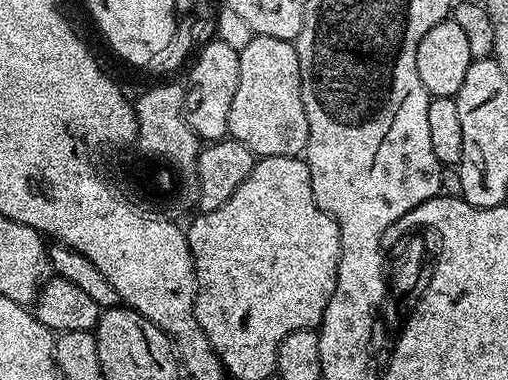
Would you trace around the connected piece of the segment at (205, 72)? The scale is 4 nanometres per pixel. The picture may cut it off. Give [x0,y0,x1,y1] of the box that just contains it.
[184,39,240,142]

